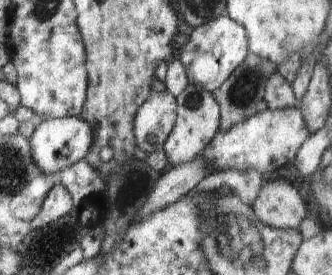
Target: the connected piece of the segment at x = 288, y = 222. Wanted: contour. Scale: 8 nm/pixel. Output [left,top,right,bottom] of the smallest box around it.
[251,180,308,229]

